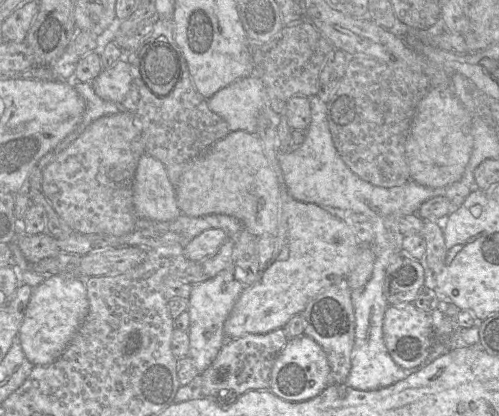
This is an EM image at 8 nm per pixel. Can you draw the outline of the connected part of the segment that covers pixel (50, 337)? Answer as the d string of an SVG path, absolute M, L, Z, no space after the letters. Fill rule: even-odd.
M54 274L33 288L18 337L23 352L33 366L56 361L66 350L89 312L84 279L77 275Z

